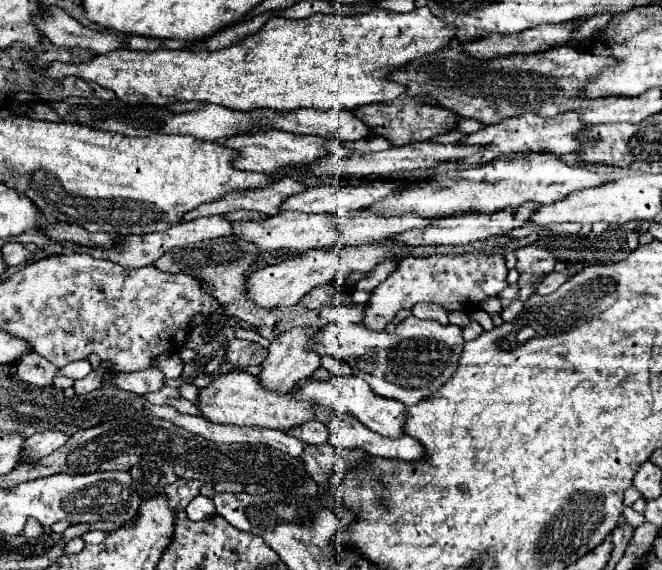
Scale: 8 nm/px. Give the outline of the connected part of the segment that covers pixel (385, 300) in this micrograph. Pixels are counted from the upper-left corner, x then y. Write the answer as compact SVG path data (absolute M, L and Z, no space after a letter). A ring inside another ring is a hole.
M465 253L403 259L403 263L399 263L395 271L373 289L371 299L363 307L361 325L371 331L383 331L401 309L411 309L421 301L441 305L447 313L473 313L479 309L479 303L483 303L489 297L497 297L505 287L509 287L509 283L503 255Z

